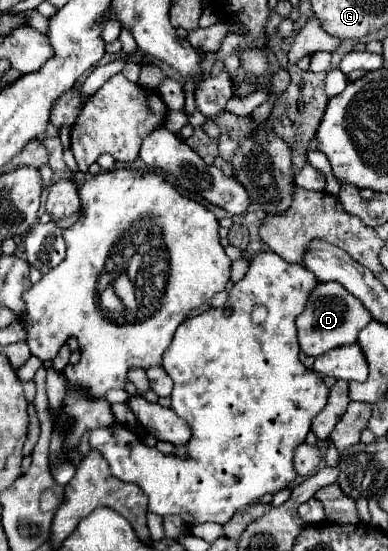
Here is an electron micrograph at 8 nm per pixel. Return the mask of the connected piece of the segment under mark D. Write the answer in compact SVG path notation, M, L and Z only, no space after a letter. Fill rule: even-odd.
M334 281L318 283L310 291L306 309L296 319L300 349L310 357L318 357L330 349L354 345L360 329L366 327L370 319L372 319L370 313L366 313L366 309L362 309L362 301L358 301L358 297L350 297L348 289L342 289L342 285L338 285Z

